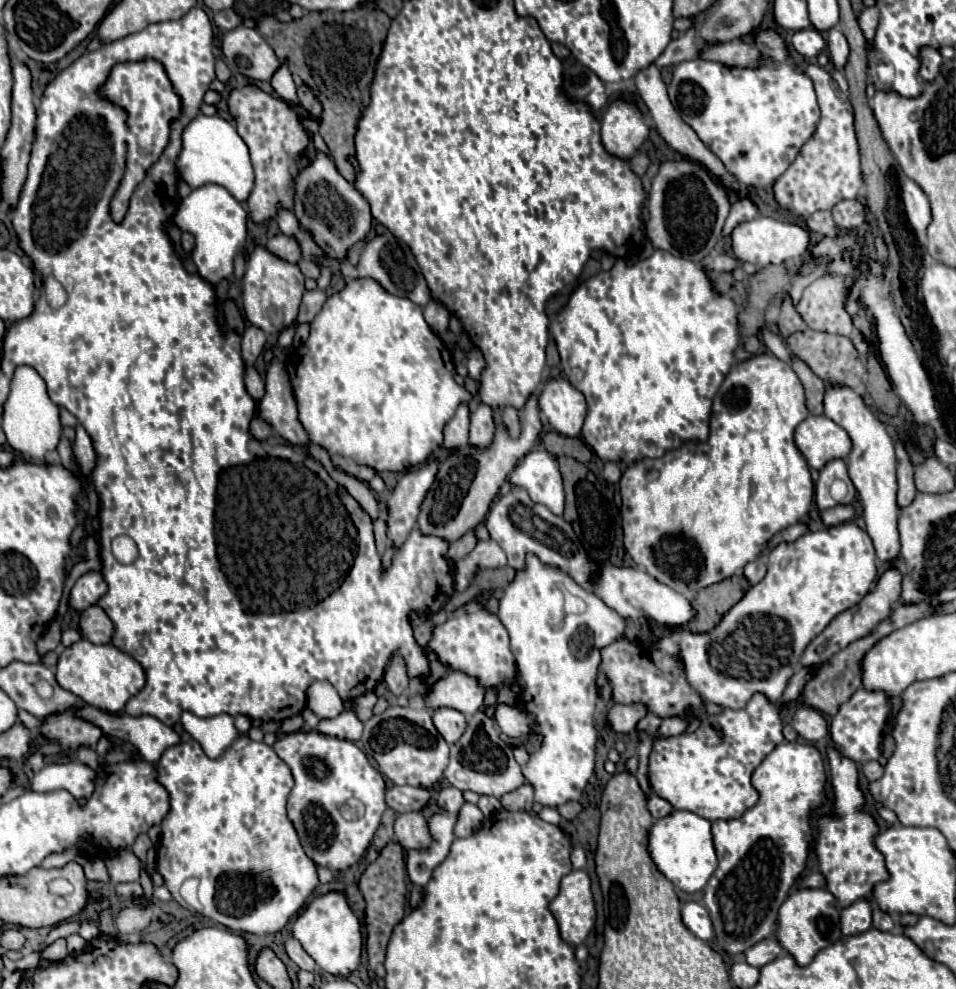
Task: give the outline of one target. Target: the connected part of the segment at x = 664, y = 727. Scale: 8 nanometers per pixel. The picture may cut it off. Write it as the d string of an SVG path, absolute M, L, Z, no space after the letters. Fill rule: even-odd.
M678 716L678 718L664 718L660 728L658 728L656 738L660 738L660 736L678 736L678 734L684 732L686 726L688 726L688 720L682 718L682 716Z

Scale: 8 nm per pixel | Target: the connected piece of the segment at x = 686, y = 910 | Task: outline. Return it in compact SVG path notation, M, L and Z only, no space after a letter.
M686 902L682 908L680 908L680 914L682 914L682 922L684 926L698 938L710 942L714 938L714 932L712 932L712 922L710 922L710 916L708 916L708 910L698 904L698 902Z

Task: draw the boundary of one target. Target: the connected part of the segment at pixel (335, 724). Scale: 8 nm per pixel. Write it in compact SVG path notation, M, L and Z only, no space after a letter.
M342 712L336 718L320 720L316 726L316 730L322 734L352 740L352 742L356 742L362 736L362 728L364 728L364 724L356 718L354 712Z

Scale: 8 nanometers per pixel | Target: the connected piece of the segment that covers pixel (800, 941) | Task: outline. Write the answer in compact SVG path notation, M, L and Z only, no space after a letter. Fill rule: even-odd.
M800 888L800 890L796 890L780 906L776 938L786 948L786 952L794 956L794 960L800 966L810 964L812 958L822 948L826 948L832 942L838 942L842 938L840 910L836 908L836 898L824 888Z

